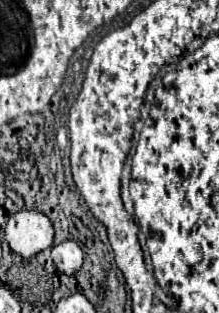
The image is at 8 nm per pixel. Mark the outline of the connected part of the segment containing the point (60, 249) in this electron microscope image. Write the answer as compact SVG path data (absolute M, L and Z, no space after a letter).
M61 241L53 247L53 263L61 273L75 273L83 263L83 251L77 241Z

